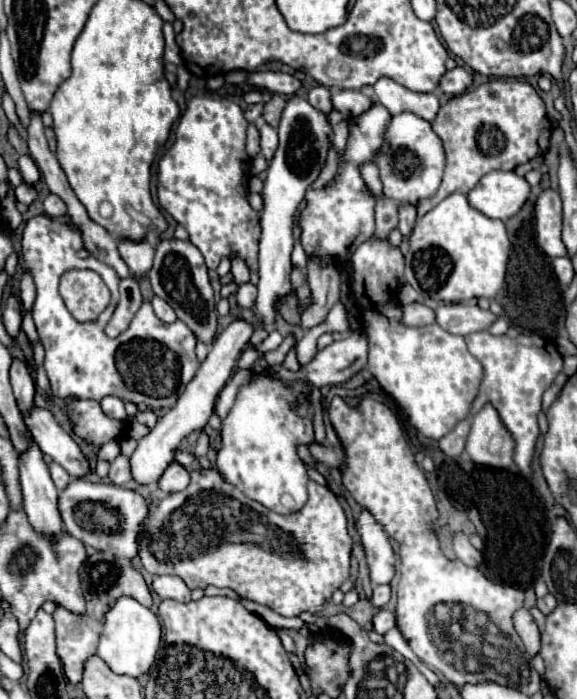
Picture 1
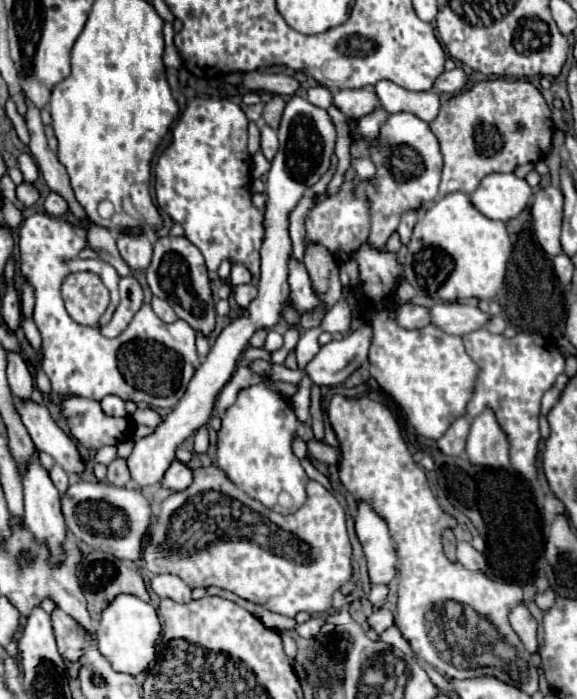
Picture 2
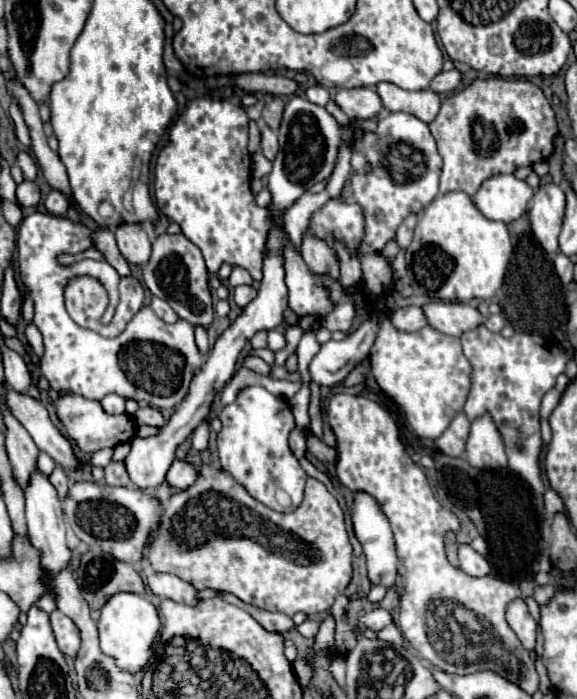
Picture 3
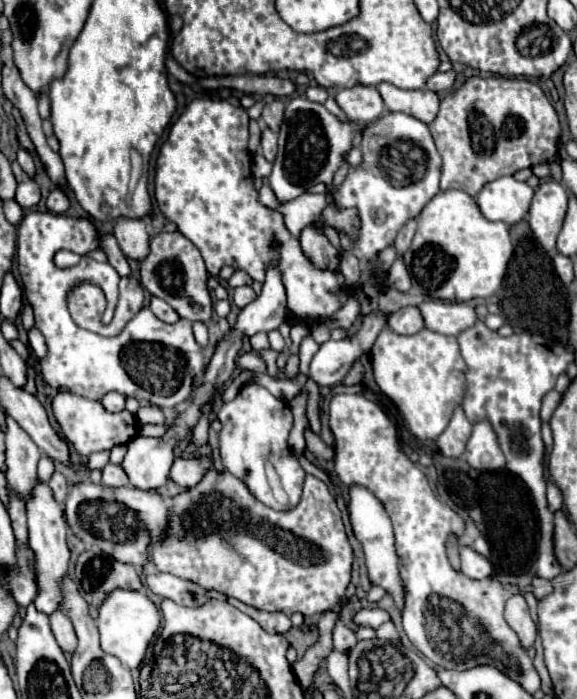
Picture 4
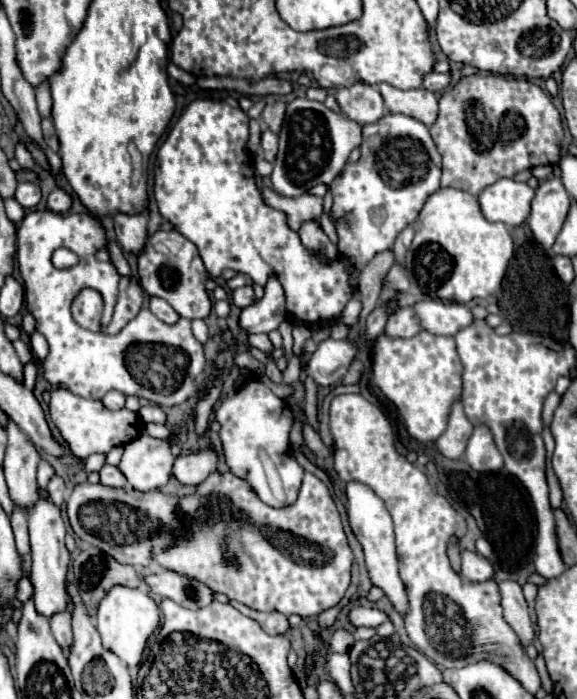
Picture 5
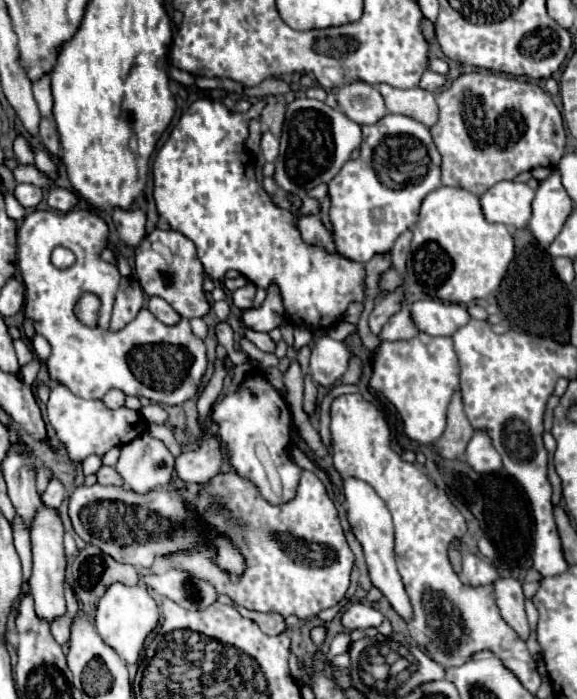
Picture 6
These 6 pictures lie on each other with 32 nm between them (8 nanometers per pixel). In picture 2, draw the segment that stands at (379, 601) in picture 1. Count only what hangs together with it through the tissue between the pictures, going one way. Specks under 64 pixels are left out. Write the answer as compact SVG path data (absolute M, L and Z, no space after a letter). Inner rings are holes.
M372 586L372 592L370 592L368 600L374 606L382 606L382 602L386 600L386 594L388 594L388 586Z

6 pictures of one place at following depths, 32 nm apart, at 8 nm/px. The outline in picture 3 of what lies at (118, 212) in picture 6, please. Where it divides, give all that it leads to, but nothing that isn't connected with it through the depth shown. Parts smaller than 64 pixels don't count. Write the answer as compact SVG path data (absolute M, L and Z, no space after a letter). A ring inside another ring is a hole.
M122 222L116 226L114 236L118 240L118 248L124 254L124 258L132 264L144 264L150 258L150 240L144 232L144 226L140 222Z

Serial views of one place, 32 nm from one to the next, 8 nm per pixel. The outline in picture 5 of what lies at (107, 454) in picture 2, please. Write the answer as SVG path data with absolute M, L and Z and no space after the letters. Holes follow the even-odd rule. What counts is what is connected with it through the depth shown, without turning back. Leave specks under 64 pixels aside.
M92 454L92 456L88 456L86 458L86 462L84 462L84 468L86 468L86 474L90 474L90 472L98 472L102 466L104 466L104 454Z

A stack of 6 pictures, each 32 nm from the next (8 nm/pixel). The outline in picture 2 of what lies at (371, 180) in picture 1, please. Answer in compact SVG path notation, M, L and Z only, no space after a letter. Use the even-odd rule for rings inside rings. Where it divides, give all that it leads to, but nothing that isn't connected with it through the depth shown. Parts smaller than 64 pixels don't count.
M360 156L360 158L354 158L354 170L356 170L356 174L360 176L360 178L372 178L374 176L374 172L376 172L376 168L372 166L372 162L366 158L366 156Z

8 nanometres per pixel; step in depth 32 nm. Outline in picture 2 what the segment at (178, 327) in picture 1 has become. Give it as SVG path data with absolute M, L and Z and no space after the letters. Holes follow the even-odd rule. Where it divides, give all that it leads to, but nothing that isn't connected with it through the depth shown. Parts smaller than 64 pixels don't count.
M32 214L20 226L20 270L22 278L34 288L34 322L42 334L42 370L50 378L52 392L58 396L82 396L92 400L102 400L108 394L120 394L124 400L146 402L150 408L172 410L176 402L184 396L190 378L198 370L200 356L196 352L196 332L188 322L176 320L174 324L162 322L150 306L142 310L128 324L124 334L118 338L104 338L96 328L76 324L62 300L62 282L74 272L92 272L100 276L104 286L110 291L110 304L100 324L106 324L110 311L115 310L120 296L120 277L108 262L102 260L80 260L78 252L88 246L86 230L82 226L70 224L68 220L54 218L50 214Z

